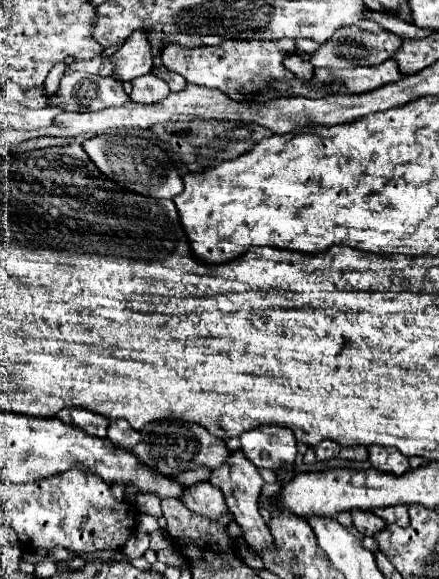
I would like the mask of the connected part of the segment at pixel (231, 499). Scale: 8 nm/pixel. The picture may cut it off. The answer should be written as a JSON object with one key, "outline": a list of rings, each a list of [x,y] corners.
{"outline":[[[232,452],[230,458],[226,460],[224,466],[216,468],[210,474],[210,484],[216,486],[218,490],[222,490],[224,500],[228,510],[234,514],[236,522],[242,526],[244,530],[244,540],[246,544],[250,544],[256,552],[262,550],[270,550],[270,532],[266,530],[266,522],[262,520],[262,516],[258,514],[258,496],[260,496],[260,488],[264,484],[264,480],[260,478],[258,468],[242,454],[242,452]]]}

